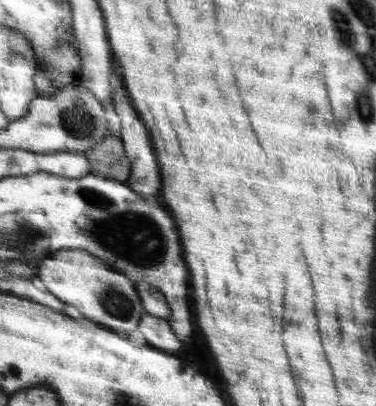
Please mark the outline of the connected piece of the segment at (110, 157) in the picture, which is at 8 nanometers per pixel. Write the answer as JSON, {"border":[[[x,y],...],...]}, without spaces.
{"border":[[[109,134],[84,154],[90,163],[91,174],[115,177],[117,181],[124,183],[130,177],[131,162],[126,156],[124,143],[119,138]]]}

